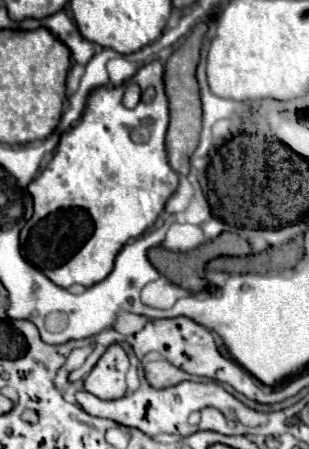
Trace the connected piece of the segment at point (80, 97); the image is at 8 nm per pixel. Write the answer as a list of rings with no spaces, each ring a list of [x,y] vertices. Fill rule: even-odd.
[[[104,48],[102,52],[94,54],[90,58],[90,62],[86,64],[86,72],[80,80],[78,90],[68,96],[68,102],[88,102],[88,96],[92,94],[92,90],[96,90],[100,86],[108,86],[110,80],[106,74],[106,62],[114,56],[116,56],[116,52],[110,48]]]

